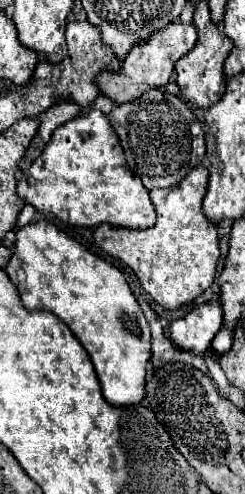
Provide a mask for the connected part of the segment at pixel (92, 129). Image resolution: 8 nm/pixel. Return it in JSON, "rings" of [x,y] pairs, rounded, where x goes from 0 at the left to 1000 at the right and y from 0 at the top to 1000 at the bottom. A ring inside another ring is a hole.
{"rings":[[[363,225],[347,233],[322,233],[282,249],[249,253],[233,265],[216,265],[208,285],[184,294],[176,310],[127,330],[118,346],[86,346],[69,395],[86,395],[86,403],[135,415],[151,427],[216,431],[224,439],[290,455],[388,460],[412,451],[453,451],[543,464],[592,464],[633,455],[633,419],[608,403],[608,383],[576,370],[576,362],[551,362],[551,354],[527,346],[494,289],[453,249],[412,225]]]}

